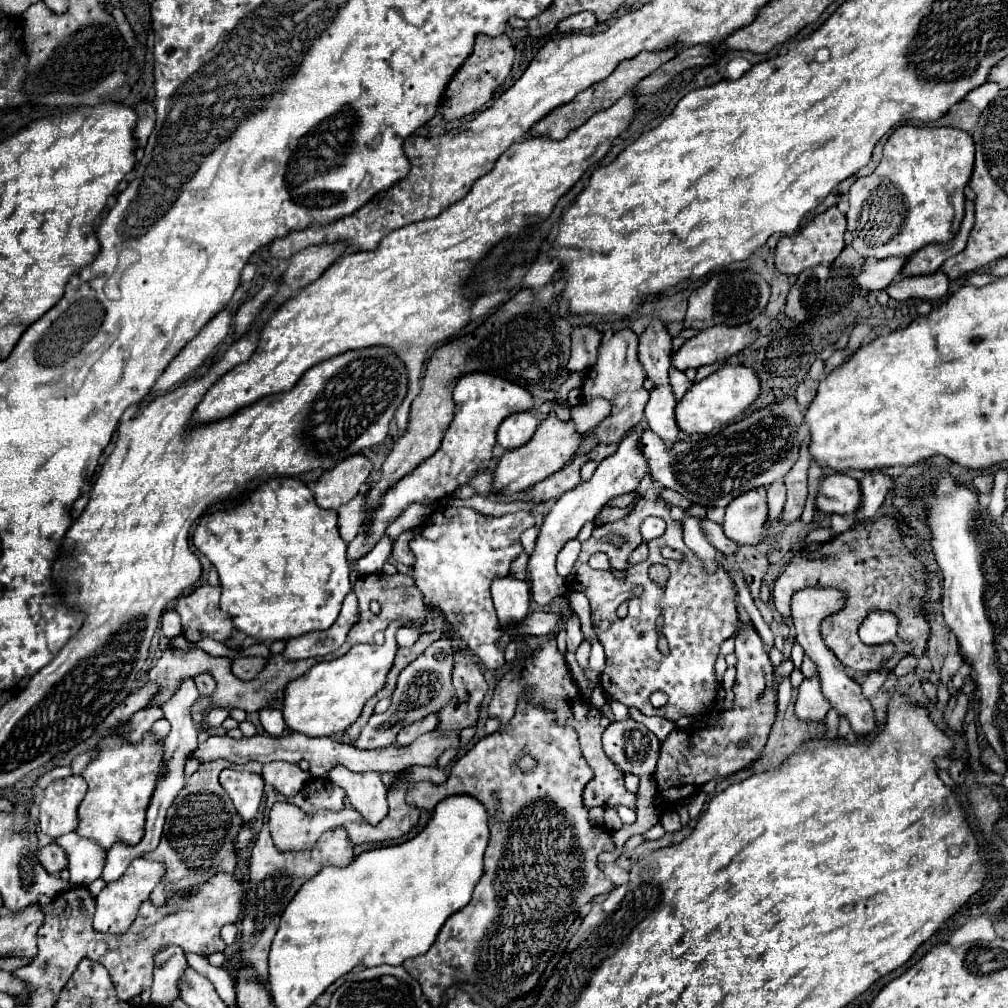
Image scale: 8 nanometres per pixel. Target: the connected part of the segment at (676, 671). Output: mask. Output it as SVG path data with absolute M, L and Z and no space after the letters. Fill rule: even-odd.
M642 497L636 503L634 511L626 519L596 527L592 537L582 543L580 557L574 563L574 575L576 575L574 583L576 583L576 587L572 587L572 589L578 589L588 597L590 607L592 607L592 621L596 625L596 633L600 637L600 643L604 645L604 651L606 651L606 669L602 671L602 677L600 677L600 685L602 685L604 693L608 697L614 697L616 701L624 703L626 707L640 709L640 713L644 713L644 715L660 715L660 717L664 717L668 721L678 721L684 715L704 717L714 709L714 699L716 699L716 693L720 689L720 683L716 679L714 663L716 663L720 645L730 635L736 633L738 623L740 623L740 615L738 615L738 607L736 607L736 587L734 587L732 577L726 573L726 569L722 565L718 565L718 569L712 575L704 569L702 561L684 545L684 541L682 541L682 525L680 525L680 521L674 521L670 517L670 509L672 507L666 501L662 501L660 497ZM648 515L662 517L666 521L666 533L662 537L658 537L658 539L648 541L648 559L644 563L632 565L632 563L628 563L628 557L638 545L644 543L644 539L640 535L640 523ZM608 533L620 533L620 535L624 535L628 539L628 543L622 545L622 547L612 547L612 545L600 541L602 535L608 535ZM662 547L672 547L672 549L682 551L684 561L670 561L670 559L660 557ZM598 551L604 551L608 555L608 561L610 561L608 571L596 571L596 569L592 569L588 565L590 555L598 553ZM654 563L662 563L662 565L666 565L670 569L670 577L668 577L666 585L656 585L654 581L648 579L648 567L654 565ZM614 571L622 571L624 579L618 579L614 575ZM636 585L644 587L644 591L638 597L628 599L628 615L624 619L618 619L616 617L618 605L624 603L624 595L634 595ZM654 691L666 693L668 695L668 705L664 705L660 709L652 707L650 705L650 695Z

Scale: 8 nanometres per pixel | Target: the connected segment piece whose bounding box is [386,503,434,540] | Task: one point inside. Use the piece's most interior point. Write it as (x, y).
(414, 515)

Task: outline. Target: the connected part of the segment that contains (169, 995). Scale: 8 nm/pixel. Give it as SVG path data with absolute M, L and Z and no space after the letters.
M166 947L154 955L156 971L152 975L152 1005L168 1005L178 999L178 981L188 967L180 947Z

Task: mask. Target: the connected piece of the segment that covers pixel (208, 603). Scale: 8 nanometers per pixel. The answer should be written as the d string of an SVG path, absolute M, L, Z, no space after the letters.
M200 585L190 595L178 599L176 611L182 617L182 629L188 641L196 643L204 637L226 641L232 635L234 623L230 615L220 609L218 599L218 585Z

